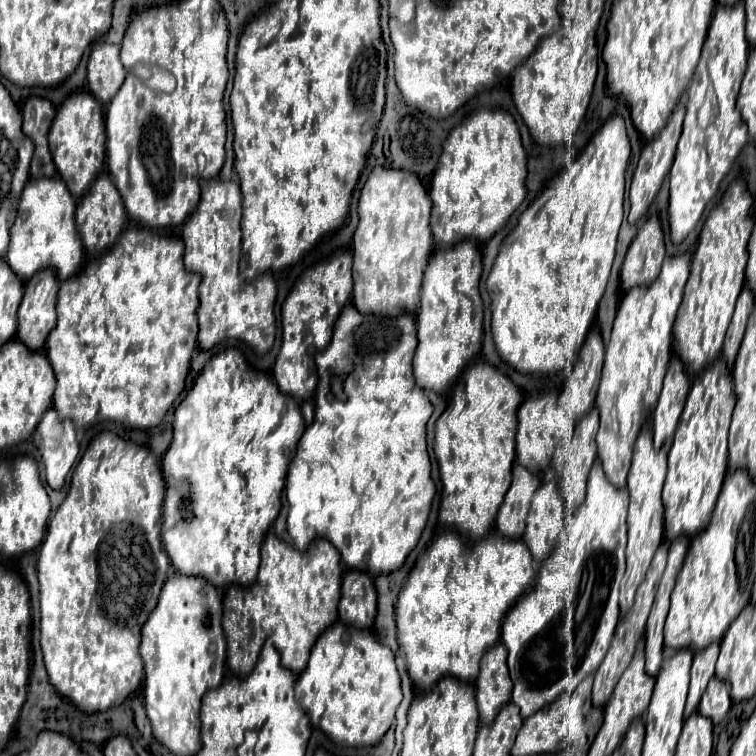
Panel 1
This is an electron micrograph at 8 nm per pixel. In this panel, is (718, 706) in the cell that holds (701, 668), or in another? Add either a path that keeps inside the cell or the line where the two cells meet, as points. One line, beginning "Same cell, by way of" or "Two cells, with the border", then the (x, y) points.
Two cells, with the border (697, 710), (710, 679), (715, 676)

